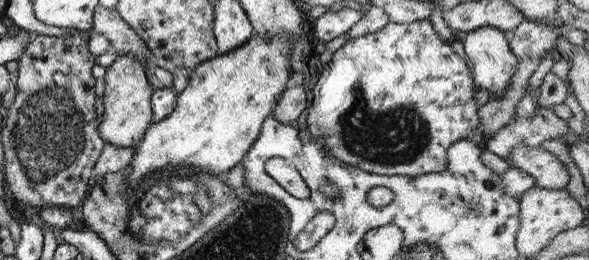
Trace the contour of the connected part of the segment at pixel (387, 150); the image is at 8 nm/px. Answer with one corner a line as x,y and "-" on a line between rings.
429,18
416,20
410,23
388,22
384,27
365,33
363,36
356,36
346,40
331,55
326,67
323,66
318,75
318,79
312,87
313,98
306,116
307,131
312,137
317,139
317,143
324,145
323,149
328,156
346,164
346,166
356,167
361,171
366,171
378,175
400,175
418,176
428,174
438,174
446,169
446,150
452,143
466,140
477,127
479,127
479,105
476,103
474,94
477,85
474,83
471,69
467,66
466,58
459,56
451,50
447,42
442,41
434,31

